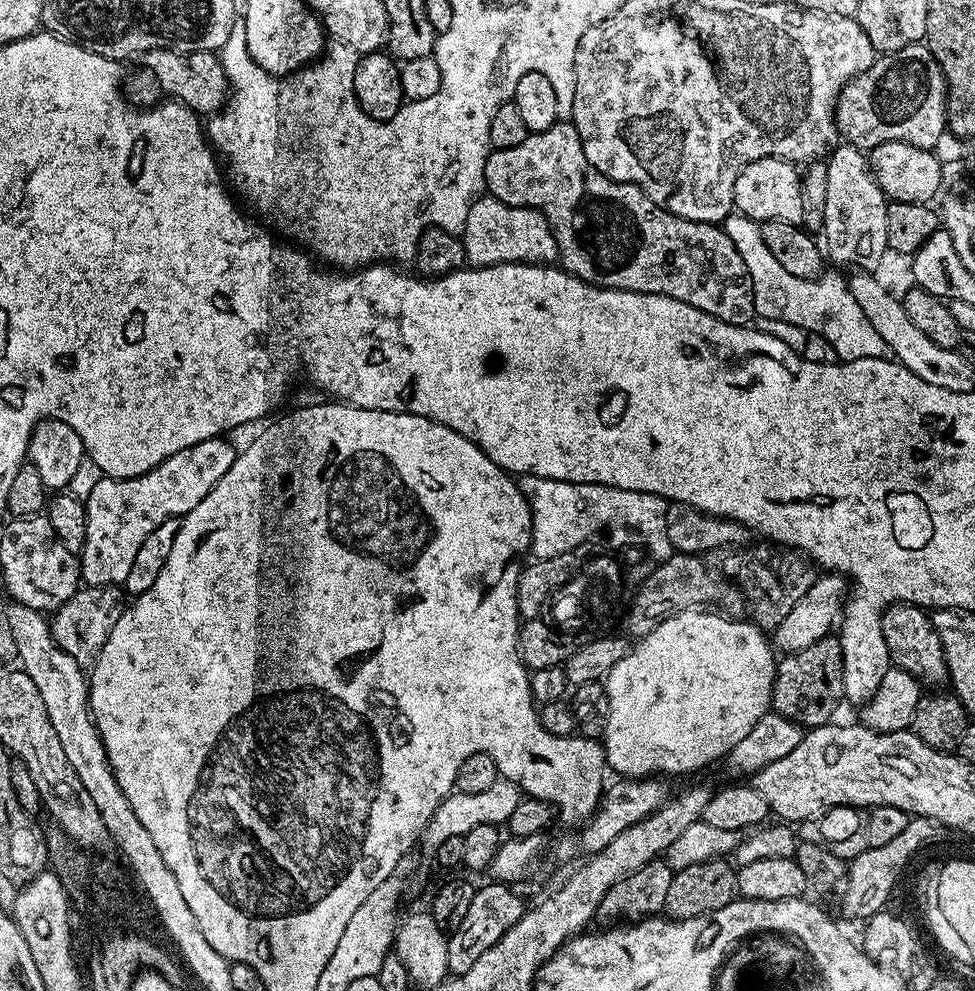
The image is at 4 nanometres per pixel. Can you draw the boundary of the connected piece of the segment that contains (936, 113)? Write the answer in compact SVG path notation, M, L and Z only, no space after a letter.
M924 42L906 46L899 54L877 55L875 62L854 77L836 100L836 131L861 150L895 140L932 149L942 138L947 122L948 85Z

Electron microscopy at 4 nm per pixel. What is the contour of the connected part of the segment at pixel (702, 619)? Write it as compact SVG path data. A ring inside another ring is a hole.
M693 610L690 612L679 612L676 616L666 618L650 634L639 637L629 647L624 657L608 671L603 685L608 691L608 721L604 727L602 743L604 746L604 758L609 769L612 768L620 778L669 778L668 776L684 776L687 772L696 772L699 768L704 768L707 764L712 764L715 760L723 761L746 734L750 734L750 729L758 718L762 718L772 707L772 687L776 681L777 657L772 657L774 653L773 645L766 637L765 629L757 628L755 624L744 620L732 620L731 615L721 614L716 610Z

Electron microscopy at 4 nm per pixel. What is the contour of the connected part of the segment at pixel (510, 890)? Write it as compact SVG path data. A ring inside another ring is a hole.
M499 882L487 883L475 889L466 914L459 917L448 936L446 962L451 975L466 974L466 970L470 970L470 966L474 966L474 962L478 962L478 958L482 958L482 954L486 954L486 950L490 950L490 946L494 946L494 942L498 942L498 938L502 938L526 911L526 903L515 887Z

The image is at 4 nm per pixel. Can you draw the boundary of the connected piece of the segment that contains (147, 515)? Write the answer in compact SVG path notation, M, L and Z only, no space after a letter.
M217 438L198 442L186 450L178 450L170 458L166 458L158 466L154 466L146 474L114 480L111 478L97 479L96 485L90 490L88 499L83 501L84 517L84 543L80 545L78 563L80 565L80 579L88 586L120 586L123 585L130 566L134 564L134 557L138 554L139 547L146 540L147 535L158 530L162 522L183 518L187 512L194 510L210 490L214 490L216 483L234 466L236 461L237 445L227 444L227 439Z

